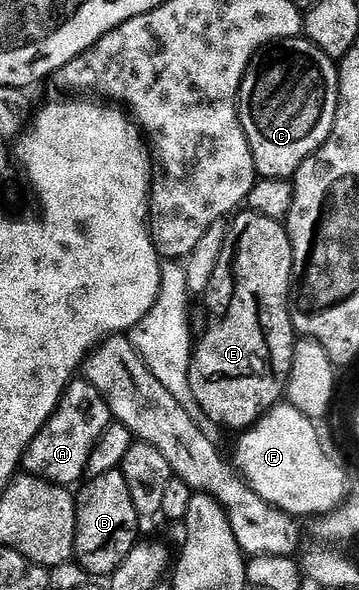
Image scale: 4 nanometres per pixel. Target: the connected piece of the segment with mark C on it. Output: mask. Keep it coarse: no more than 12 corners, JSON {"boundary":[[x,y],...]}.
{"boundary":[[307,37],[257,53],[238,112],[261,178],[326,143],[337,62]]}

